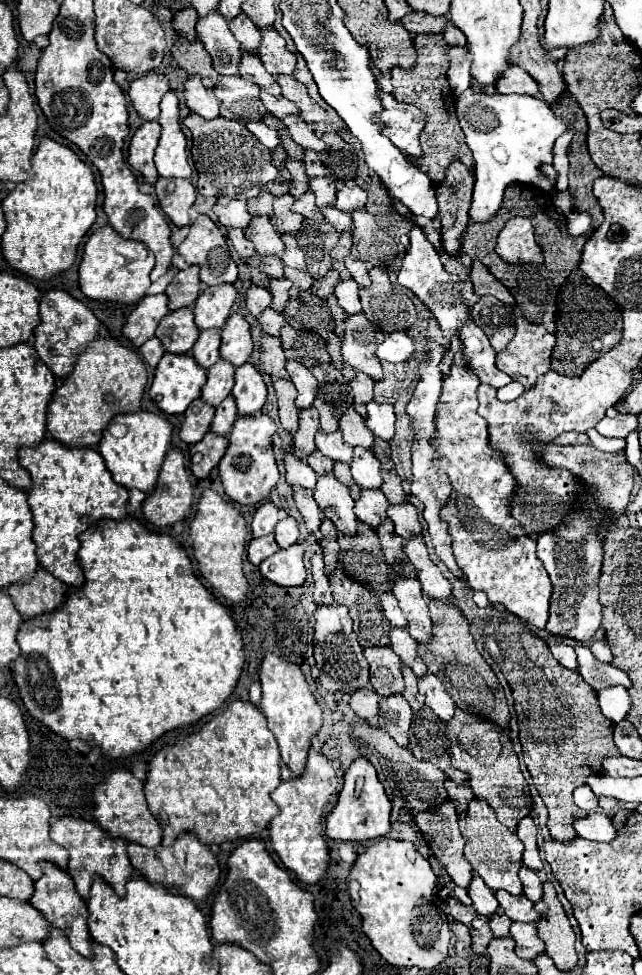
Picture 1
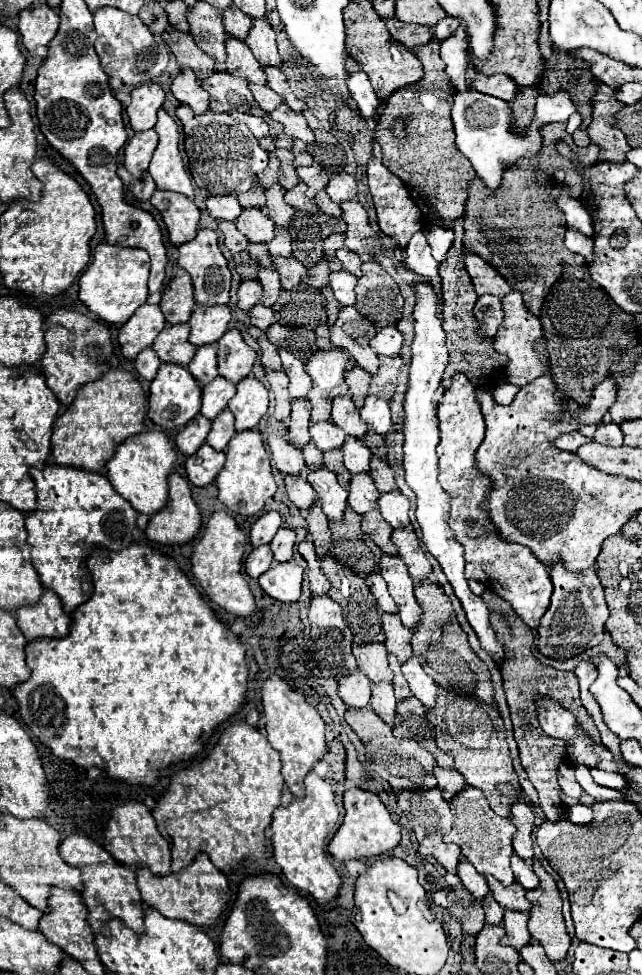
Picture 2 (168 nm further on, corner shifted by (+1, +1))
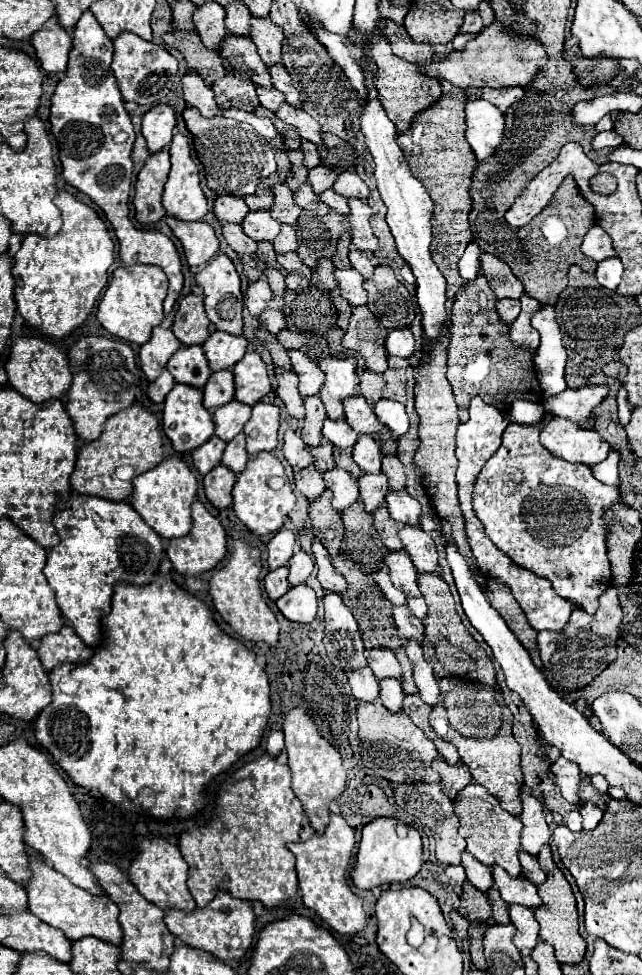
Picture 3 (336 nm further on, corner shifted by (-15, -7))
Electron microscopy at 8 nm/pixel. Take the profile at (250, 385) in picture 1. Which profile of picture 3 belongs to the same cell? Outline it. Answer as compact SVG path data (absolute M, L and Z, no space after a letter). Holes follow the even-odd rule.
M258 401L252 407L252 417L244 425L246 433L246 451L256 455L260 451L272 451L278 445L278 425L280 425L280 409L274 403Z

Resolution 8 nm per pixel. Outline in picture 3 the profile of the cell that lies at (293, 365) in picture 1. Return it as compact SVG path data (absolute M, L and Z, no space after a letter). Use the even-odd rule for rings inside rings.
M296 349L290 351L290 361L294 373L300 379L300 395L302 397L318 395L324 383L324 373L320 371L320 367L314 361L310 361L302 351Z

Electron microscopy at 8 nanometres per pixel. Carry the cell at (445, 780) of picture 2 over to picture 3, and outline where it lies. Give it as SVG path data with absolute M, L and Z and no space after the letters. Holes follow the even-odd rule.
M438 759L438 761L434 761L434 769L440 773L440 777L442 777L440 787L442 787L444 795L448 795L450 799L454 799L460 793L460 789L464 789L468 783L472 783L472 775L464 763L448 765L444 759Z

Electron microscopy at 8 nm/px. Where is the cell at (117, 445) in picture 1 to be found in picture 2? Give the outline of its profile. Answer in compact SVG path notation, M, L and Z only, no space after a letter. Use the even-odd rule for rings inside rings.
M148 431L118 445L114 457L106 465L106 475L120 497L124 497L138 513L152 517L168 503L168 477L174 471L174 461L176 453L168 437L158 431Z

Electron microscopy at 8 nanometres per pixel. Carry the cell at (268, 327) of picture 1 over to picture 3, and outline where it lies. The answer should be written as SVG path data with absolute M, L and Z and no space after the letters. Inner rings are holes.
M266 309L262 315L260 315L260 323L270 331L270 333L280 333L284 327L286 327L286 319L284 319L284 313L278 311L278 309Z

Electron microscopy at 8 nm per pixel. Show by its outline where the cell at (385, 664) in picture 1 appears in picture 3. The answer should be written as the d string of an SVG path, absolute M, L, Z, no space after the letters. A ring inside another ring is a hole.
M366 649L366 659L370 663L370 669L374 671L374 675L378 679L386 679L386 677L402 677L402 669L400 663L394 655L394 651L390 649Z

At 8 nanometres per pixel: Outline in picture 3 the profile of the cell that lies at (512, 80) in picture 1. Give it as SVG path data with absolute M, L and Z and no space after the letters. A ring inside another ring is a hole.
M484 87L482 89L482 99L490 101L492 105L496 105L500 111L506 111L512 103L520 101L520 97L524 97L524 89L522 87L506 87L506 89L492 89L492 87Z

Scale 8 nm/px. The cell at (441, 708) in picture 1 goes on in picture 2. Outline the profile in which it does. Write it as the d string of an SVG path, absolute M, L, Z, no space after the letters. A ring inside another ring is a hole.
M412 657L408 661L402 663L402 673L410 685L412 695L424 705L424 707L432 707L432 703L436 703L436 695L438 695L438 685L434 683L434 679L430 675L424 673L424 669L420 667L420 663Z

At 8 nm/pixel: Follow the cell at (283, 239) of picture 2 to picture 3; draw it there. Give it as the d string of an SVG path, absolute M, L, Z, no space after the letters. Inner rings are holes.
M282 225L282 231L272 241L272 245L274 245L276 253L288 253L288 251L296 253L298 239L296 239L296 233L294 233L294 225Z

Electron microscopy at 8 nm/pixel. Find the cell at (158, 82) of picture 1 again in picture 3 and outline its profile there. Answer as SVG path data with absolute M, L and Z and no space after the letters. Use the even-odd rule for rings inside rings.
M156 105L152 107L142 119L142 135L150 153L164 149L174 137L176 113L170 105Z

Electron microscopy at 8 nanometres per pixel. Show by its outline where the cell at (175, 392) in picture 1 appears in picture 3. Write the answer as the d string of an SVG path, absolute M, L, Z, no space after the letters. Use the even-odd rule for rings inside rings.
M176 383L164 401L164 433L178 453L200 447L214 435L212 413L202 407L202 389Z

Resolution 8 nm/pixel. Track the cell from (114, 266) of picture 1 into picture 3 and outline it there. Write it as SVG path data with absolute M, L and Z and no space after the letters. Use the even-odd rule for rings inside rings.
M140 263L128 267L122 265L112 273L112 281L98 303L96 319L114 337L120 337L128 343L142 345L150 339L152 329L160 325L164 319L162 301L166 297L166 287L168 287L168 279L160 267L140 265Z

